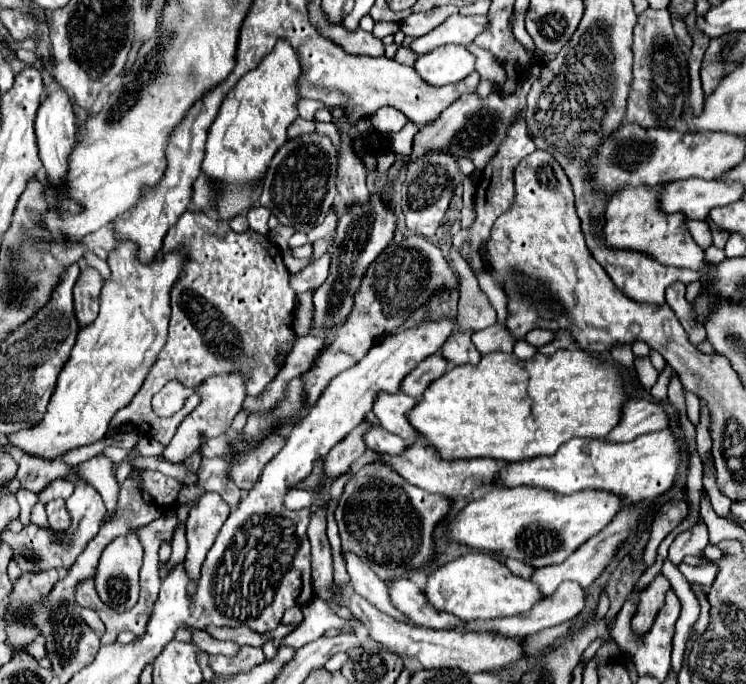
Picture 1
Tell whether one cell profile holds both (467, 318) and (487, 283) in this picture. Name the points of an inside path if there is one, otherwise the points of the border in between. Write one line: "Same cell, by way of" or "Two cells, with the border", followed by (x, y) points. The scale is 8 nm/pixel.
Two cells, with the border (472, 269), (473, 274), (477, 277), (479, 288), (484, 292), (484, 295), (486, 295), (490, 304), (494, 307), (494, 310), (496, 311), (496, 323)

